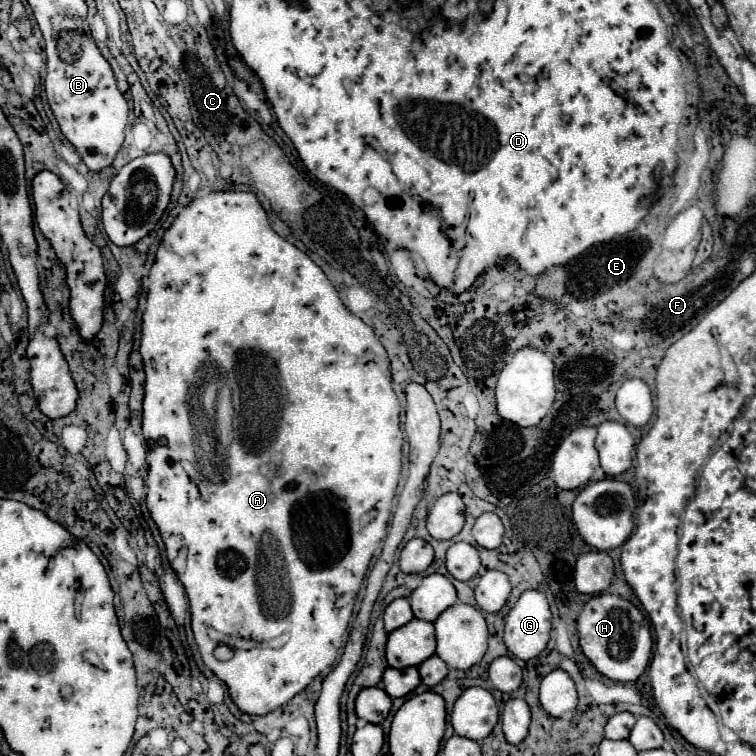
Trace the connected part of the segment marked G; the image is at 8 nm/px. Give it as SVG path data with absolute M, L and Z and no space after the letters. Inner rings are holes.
M524 591L506 617L504 643L516 659L528 661L546 647L550 629L552 613L546 597L540 591Z

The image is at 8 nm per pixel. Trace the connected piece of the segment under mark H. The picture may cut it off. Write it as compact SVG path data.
M596 595L584 605L578 617L578 635L582 653L602 675L612 681L636 681L644 673L652 655L650 623L636 605L616 595Z

